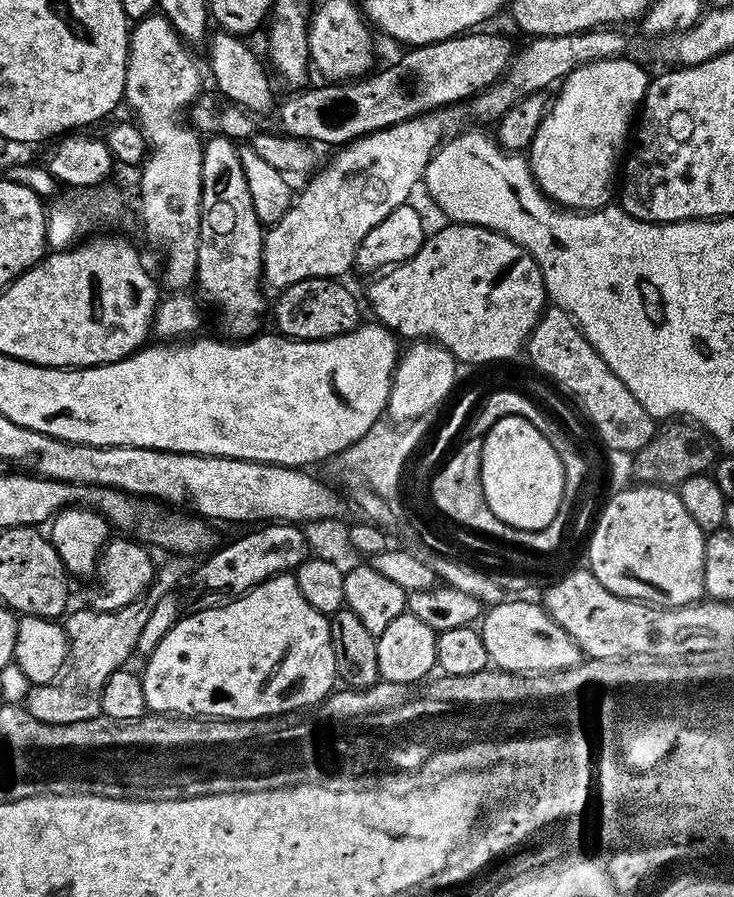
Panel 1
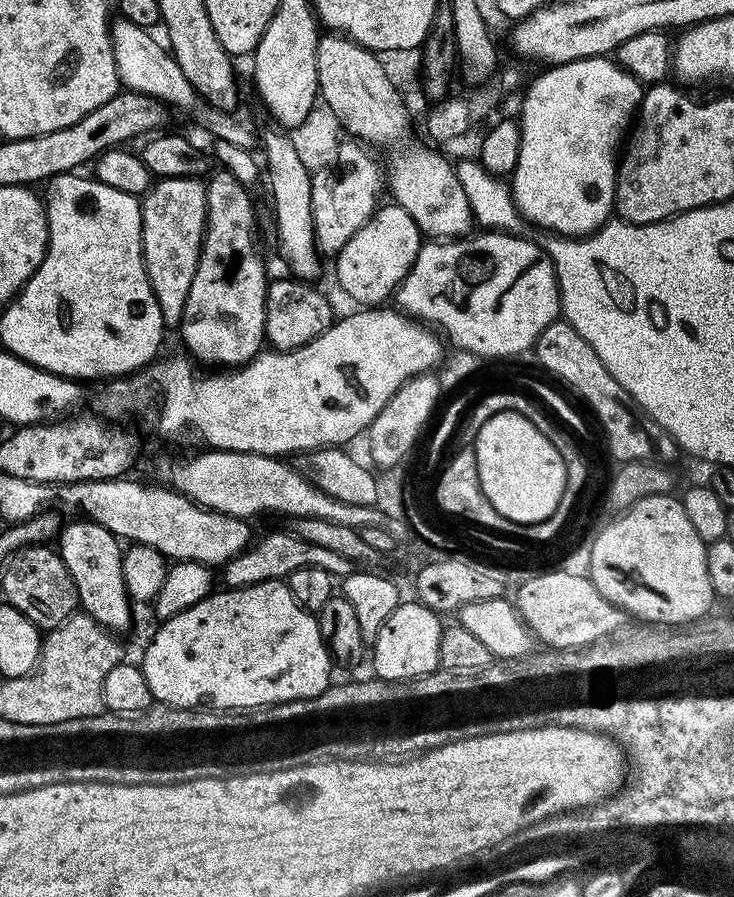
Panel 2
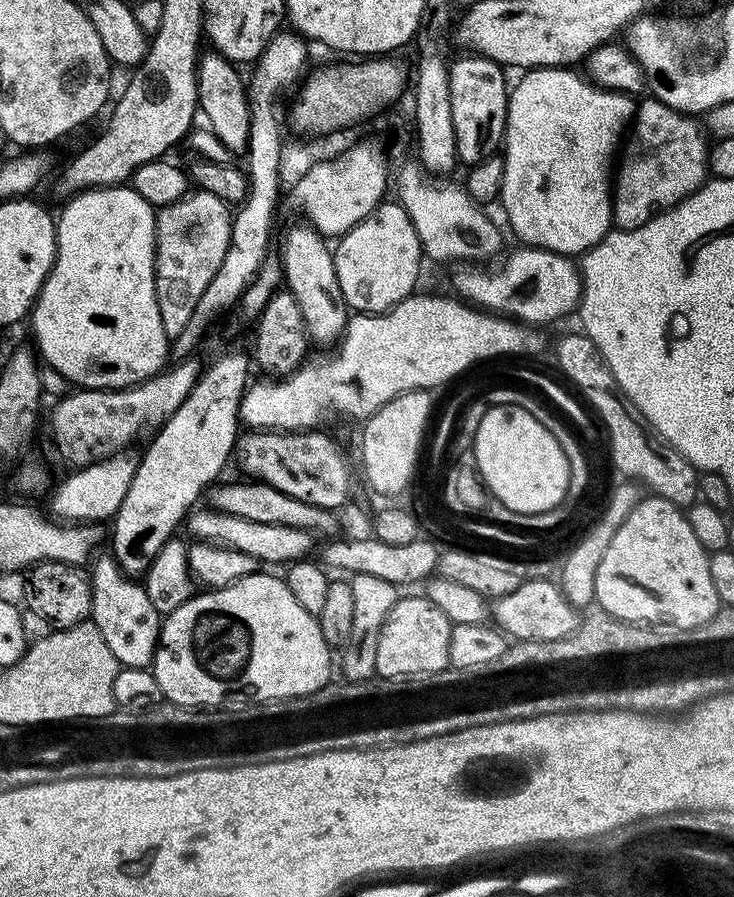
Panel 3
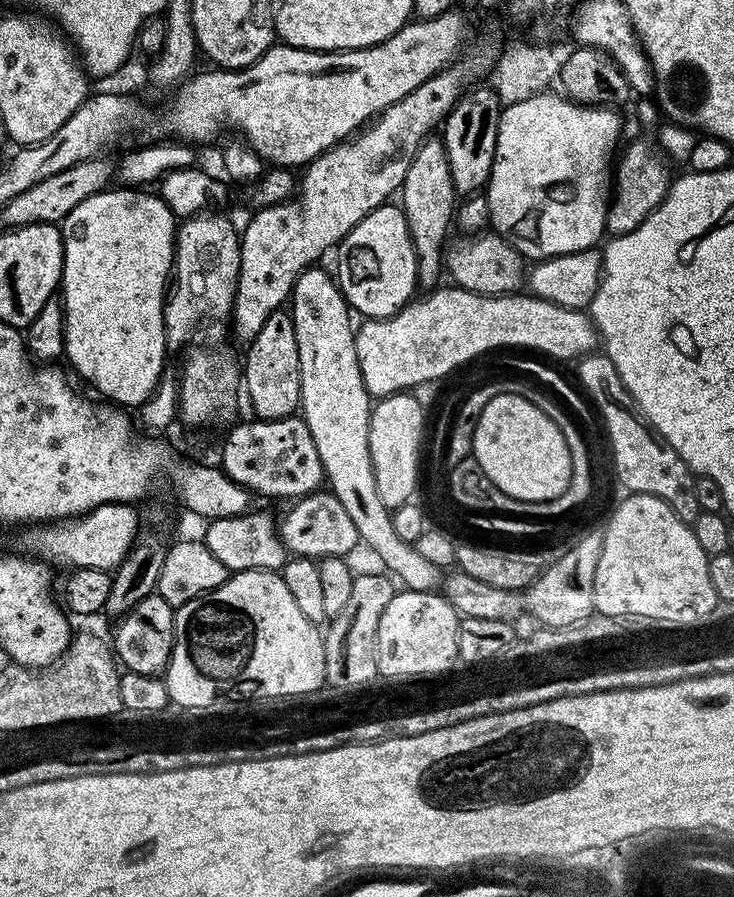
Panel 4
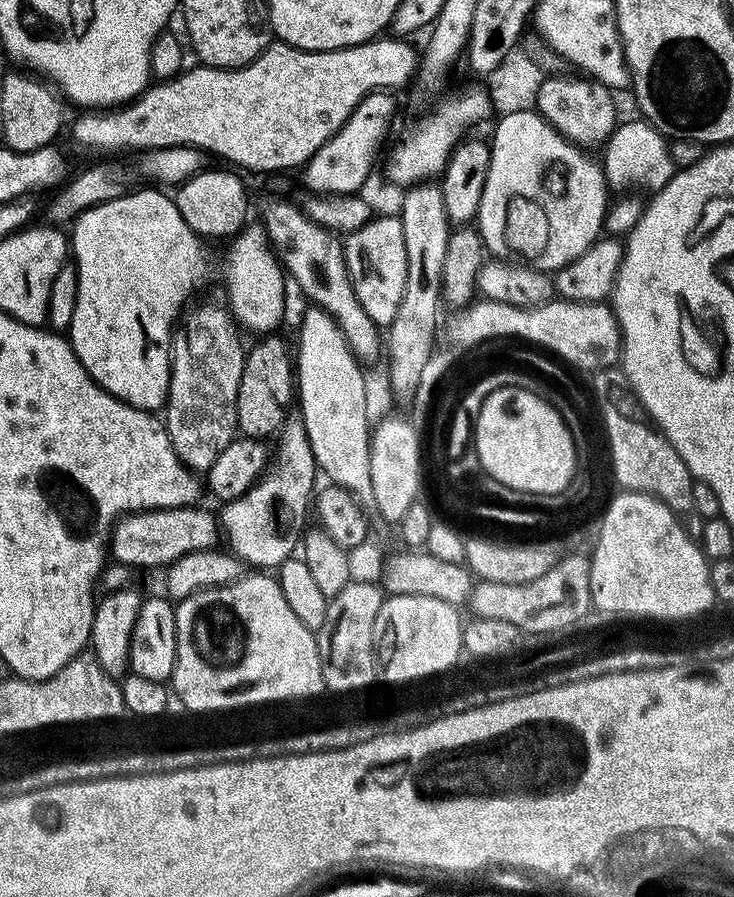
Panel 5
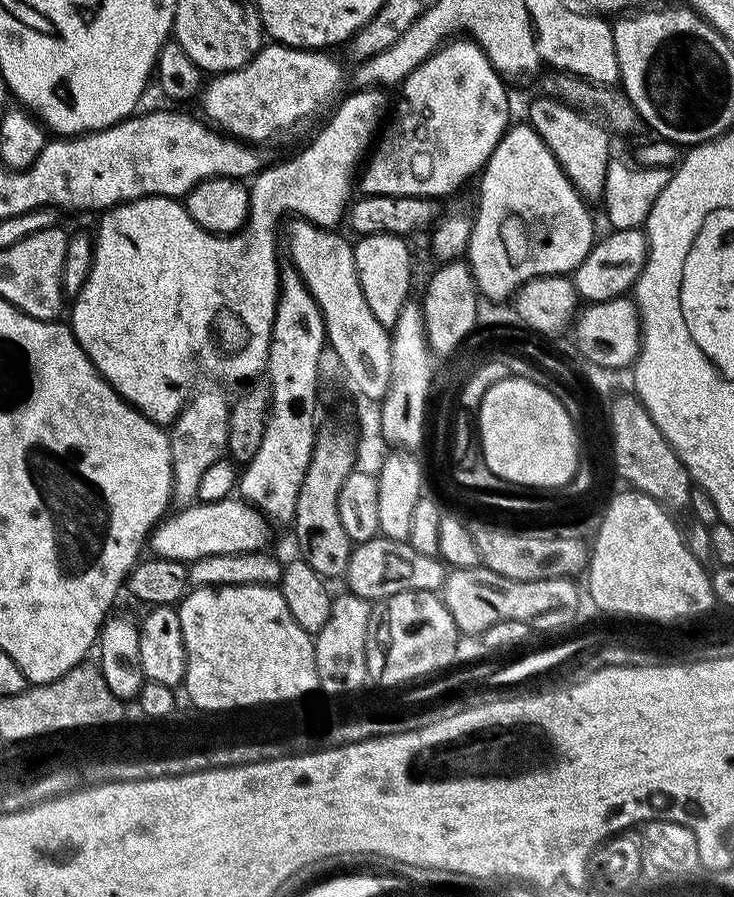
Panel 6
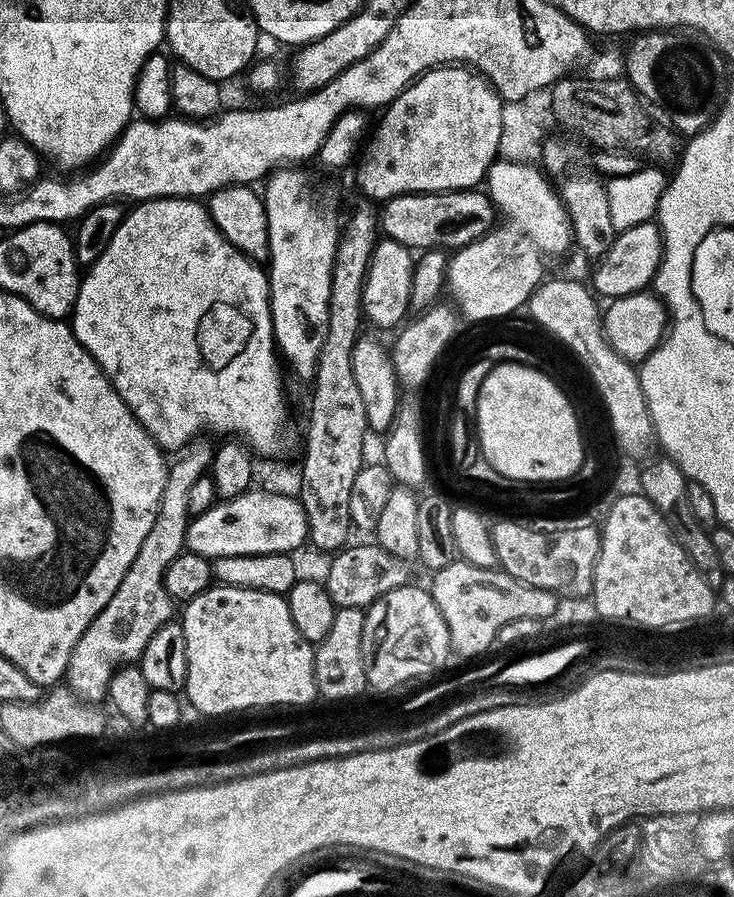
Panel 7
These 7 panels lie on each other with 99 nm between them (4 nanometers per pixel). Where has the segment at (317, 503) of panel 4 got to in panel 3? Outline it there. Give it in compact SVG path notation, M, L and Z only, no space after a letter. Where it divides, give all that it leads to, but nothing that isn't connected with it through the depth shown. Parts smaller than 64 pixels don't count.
M207 510L208 512L193 511L187 517L186 528L193 532L195 539L209 544L218 544L221 548L233 548L239 552L250 554L258 562L269 560L272 564L287 565L289 562L303 560L312 548L313 533L295 528L294 526L270 526L255 524L246 518L231 516L225 512Z

